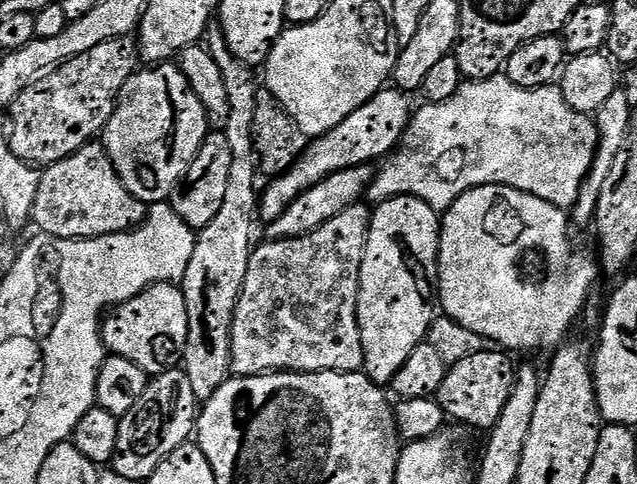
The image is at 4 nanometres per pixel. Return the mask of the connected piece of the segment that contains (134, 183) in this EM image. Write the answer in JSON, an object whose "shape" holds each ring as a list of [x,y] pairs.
{"shape":[[[159,63],[154,67],[140,68],[127,80],[125,87],[121,87],[119,102],[102,131],[101,140],[121,183],[125,183],[127,190],[139,201],[152,206],[166,202],[182,183],[208,132],[205,107],[201,107],[201,99],[197,99],[193,87],[189,87],[189,79],[181,75],[178,64]]]}

